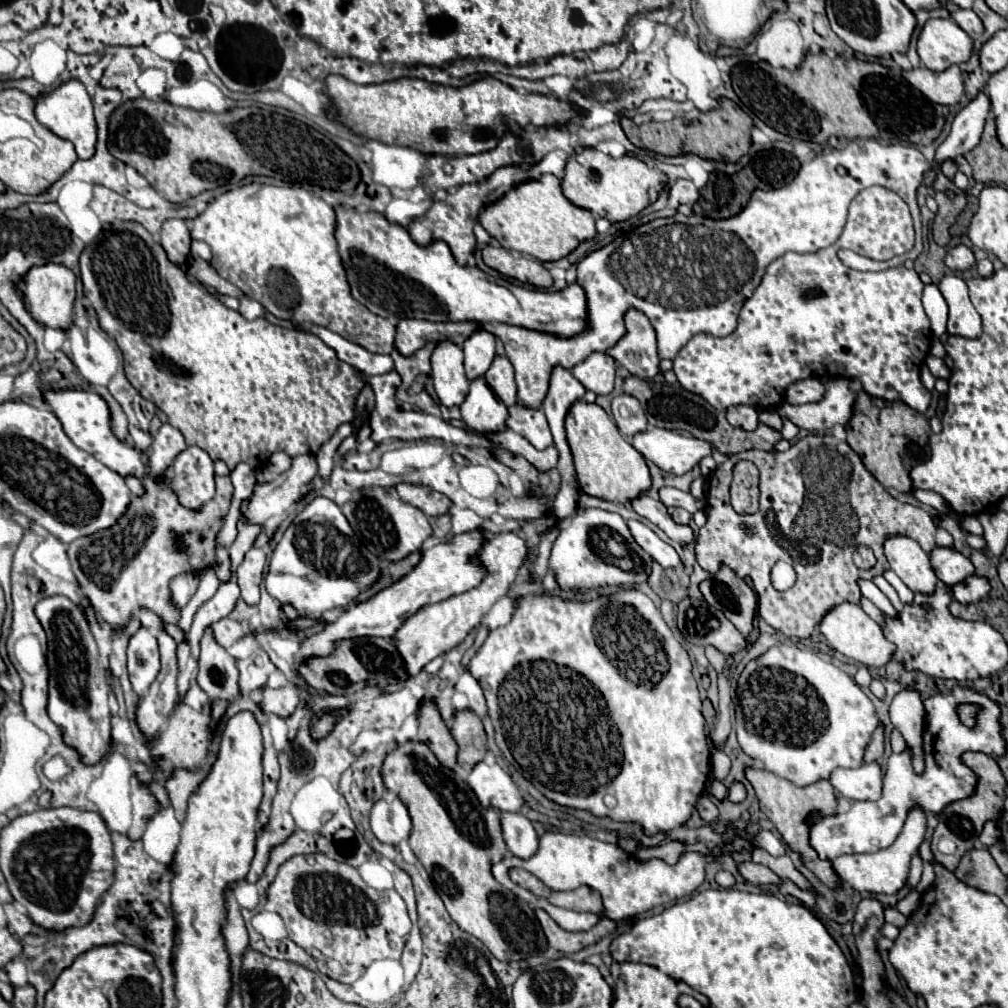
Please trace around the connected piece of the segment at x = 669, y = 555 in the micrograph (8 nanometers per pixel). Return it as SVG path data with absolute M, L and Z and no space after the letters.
M629 520L627 526L629 526L635 542L637 542L655 562L659 562L663 568L675 568L675 566L681 564L679 554L675 552L675 548L669 546L667 542L663 542L649 526L645 526L645 524L639 522L639 520Z

